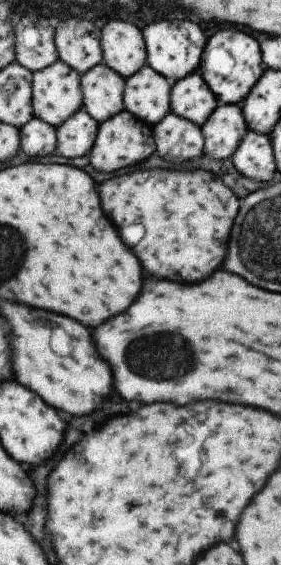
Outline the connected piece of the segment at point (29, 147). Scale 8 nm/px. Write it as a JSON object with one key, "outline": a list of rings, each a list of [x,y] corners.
{"outline":[[[31,118],[20,129],[21,148],[31,157],[45,157],[55,154],[57,130],[46,121]]]}

